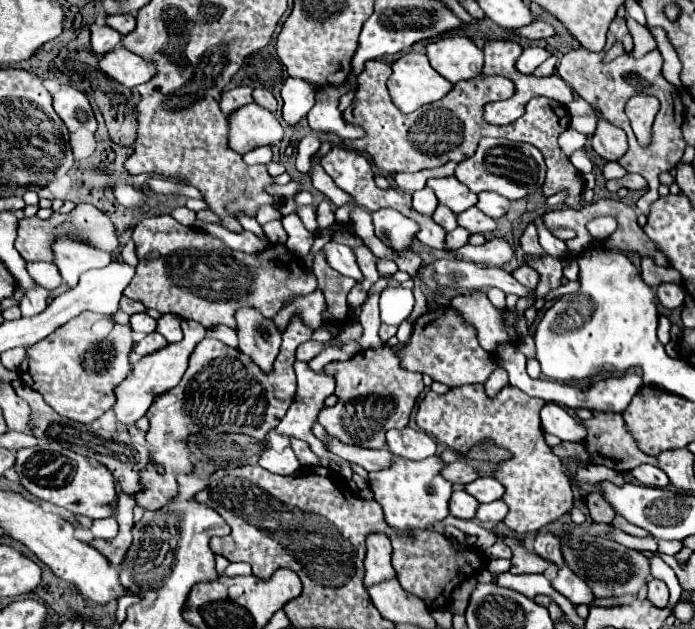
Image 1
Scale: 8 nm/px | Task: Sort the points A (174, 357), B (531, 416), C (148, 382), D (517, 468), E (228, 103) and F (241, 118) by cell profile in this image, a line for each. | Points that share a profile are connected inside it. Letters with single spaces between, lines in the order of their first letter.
A C
B D
E
F

